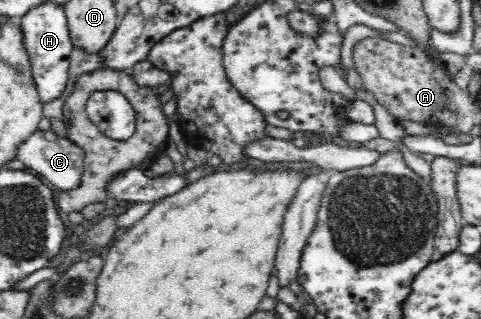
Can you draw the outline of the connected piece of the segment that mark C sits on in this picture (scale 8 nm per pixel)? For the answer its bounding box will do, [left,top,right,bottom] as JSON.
[16,128,84,190]

